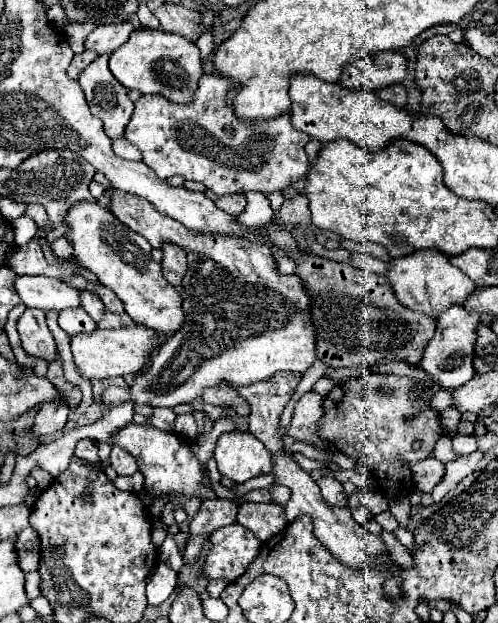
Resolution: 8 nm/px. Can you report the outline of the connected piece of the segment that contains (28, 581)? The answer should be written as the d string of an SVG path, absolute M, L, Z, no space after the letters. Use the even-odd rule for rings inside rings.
M29 572L25 574L25 592L29 600L35 600L41 592L39 592L39 574L37 572Z

